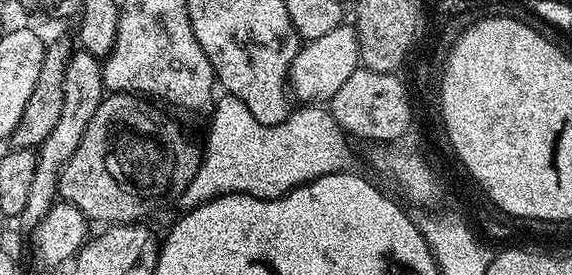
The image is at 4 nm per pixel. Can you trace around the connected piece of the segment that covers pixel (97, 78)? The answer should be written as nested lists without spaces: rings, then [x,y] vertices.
[[[83,49],[70,53],[66,68],[63,112],[60,113],[59,120],[56,121],[51,134],[36,151],[35,180],[32,182],[31,192],[27,196],[27,204],[20,214],[22,227],[36,228],[47,216],[53,203],[58,201],[57,181],[61,179],[61,167],[67,164],[67,160],[71,160],[75,148],[79,148],[79,144],[83,140],[83,132],[87,132],[87,124],[91,124],[91,116],[95,116],[101,99],[106,97],[106,94],[102,59],[91,56]]]

